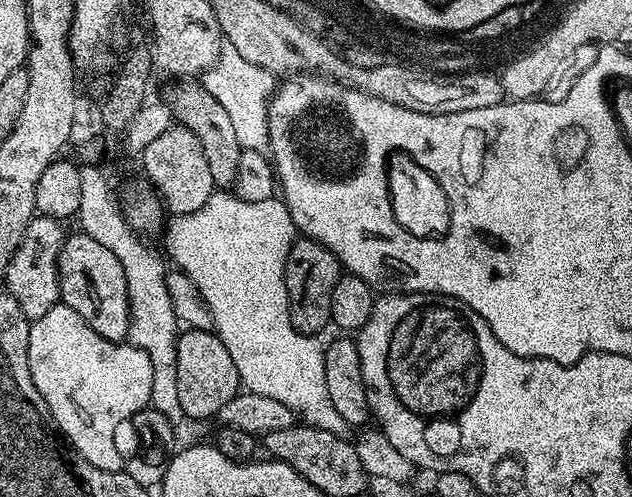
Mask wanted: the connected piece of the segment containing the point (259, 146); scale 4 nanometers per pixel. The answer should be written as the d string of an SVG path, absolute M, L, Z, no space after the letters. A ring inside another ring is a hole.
M223 55L216 65L203 73L203 86L225 107L241 149L267 153L269 151L269 100L276 88L276 78L272 73L262 70L261 67L227 55Z

